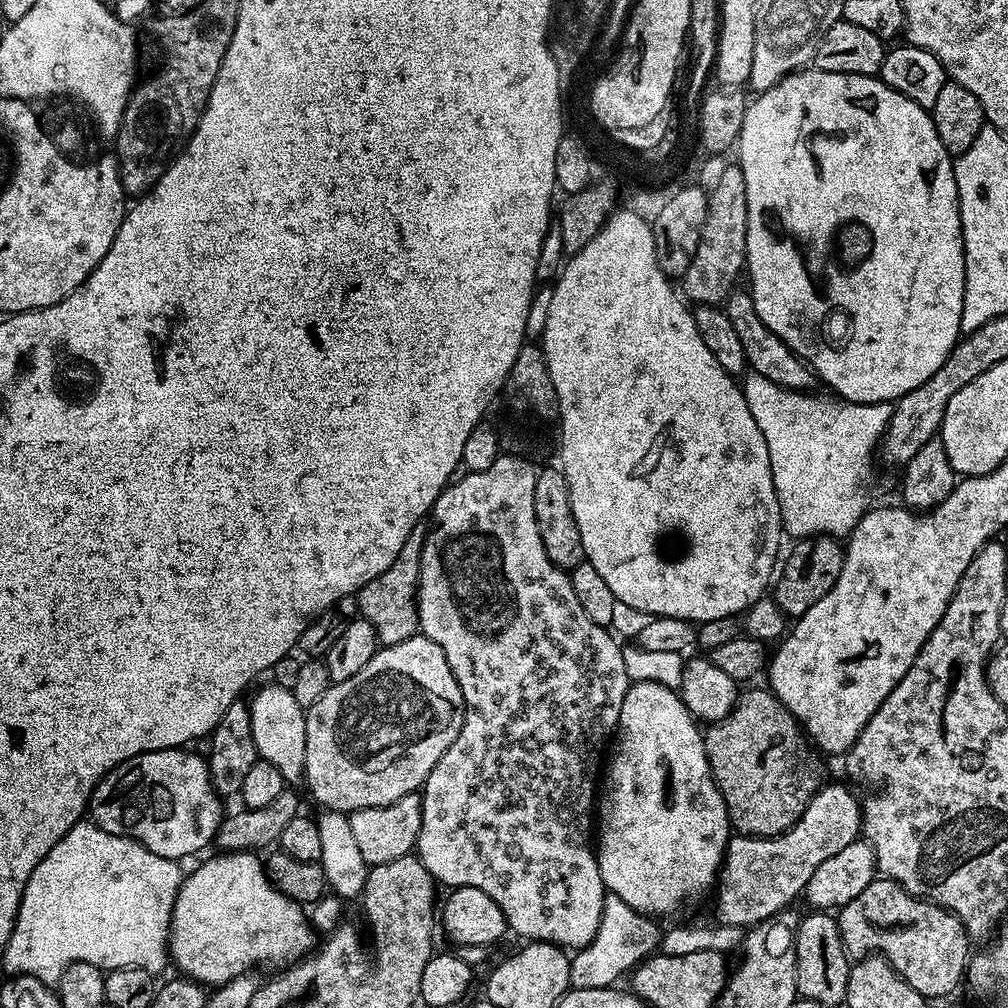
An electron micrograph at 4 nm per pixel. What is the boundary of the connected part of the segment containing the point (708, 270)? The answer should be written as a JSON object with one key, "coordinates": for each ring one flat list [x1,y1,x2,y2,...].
{"coordinates":[[729,162,718,182,718,187,708,193,706,226,702,226,702,238,698,242,698,250,682,278,683,295,693,305,723,305,728,293,737,287,736,279,745,271,748,258,747,233,746,178,739,163]]}

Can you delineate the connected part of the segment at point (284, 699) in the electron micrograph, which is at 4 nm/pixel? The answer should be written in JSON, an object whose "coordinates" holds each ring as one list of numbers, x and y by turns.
{"coordinates":[[268,684,253,694,248,704,250,730,259,759,278,766,282,778,296,786,303,781,306,764,306,709,294,698,291,687]]}

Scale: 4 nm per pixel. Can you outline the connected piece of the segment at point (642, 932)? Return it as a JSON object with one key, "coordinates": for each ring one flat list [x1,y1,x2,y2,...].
{"coordinates":[[607,893,603,900,602,916,599,920,598,932,592,939,591,943,587,947,579,949,569,961,571,966,571,987,578,989,598,989,611,987,614,983,617,983,619,981,617,979,619,978,620,974,624,973,625,975,626,973,629,973,633,968,636,967,637,964,647,959,648,956,659,949,662,928,661,926,659,927,656,923,658,922,653,917,647,916,642,912,634,911,632,907,627,906,626,902,622,902,622,900,618,898,617,895]]}

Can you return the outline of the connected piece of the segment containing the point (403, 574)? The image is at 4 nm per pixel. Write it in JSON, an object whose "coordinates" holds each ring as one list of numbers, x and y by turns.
{"coordinates":[[423,527,416,528,406,538,406,546,398,550,398,558,378,574,370,582,366,582,358,593,358,612,363,619,374,626,377,641,381,645,406,642,406,638,417,635,420,627,418,618,418,606,416,605,416,590,420,586,420,559,424,549,426,532]]}

